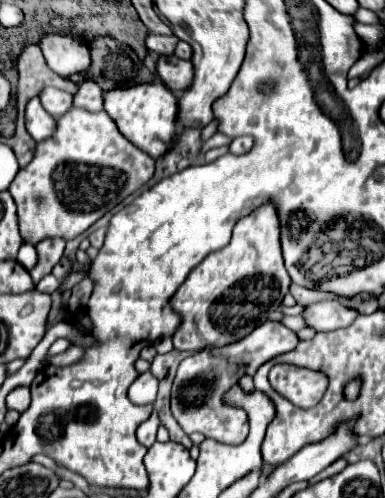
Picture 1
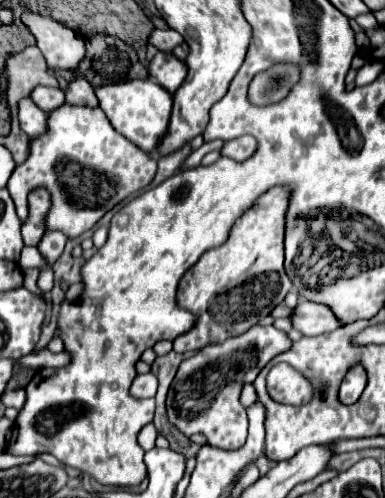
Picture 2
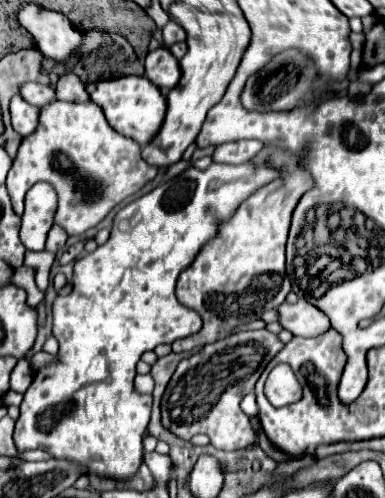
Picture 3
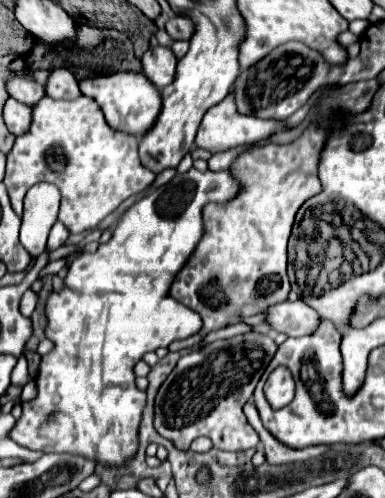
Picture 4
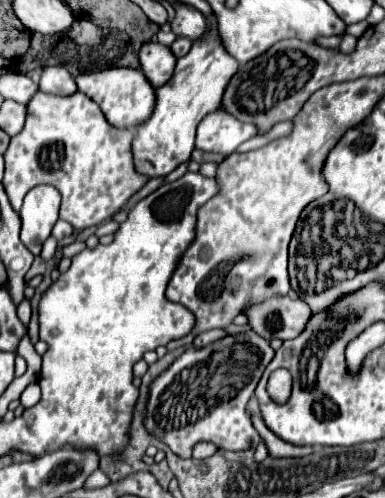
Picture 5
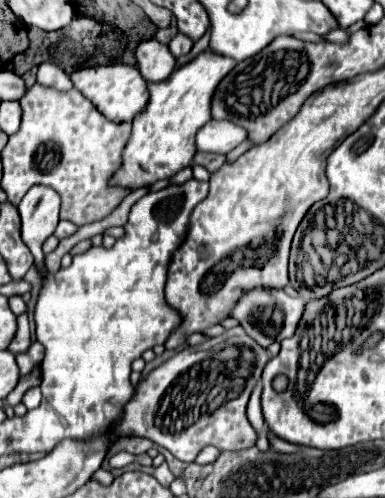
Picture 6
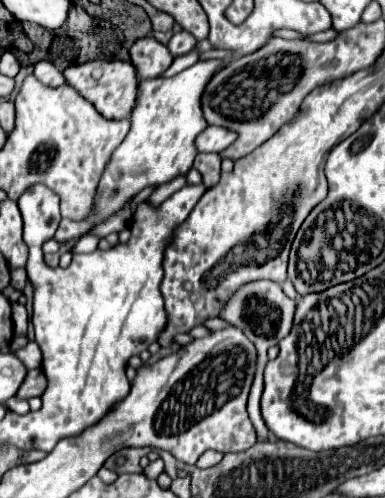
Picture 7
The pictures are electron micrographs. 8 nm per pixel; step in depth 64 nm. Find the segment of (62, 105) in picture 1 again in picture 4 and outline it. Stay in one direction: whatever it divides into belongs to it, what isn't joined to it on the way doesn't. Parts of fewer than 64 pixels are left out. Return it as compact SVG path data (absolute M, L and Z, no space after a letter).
M10 80L8 94L12 98L16 98L18 102L24 102L28 106L36 106L46 96L46 88L34 80Z

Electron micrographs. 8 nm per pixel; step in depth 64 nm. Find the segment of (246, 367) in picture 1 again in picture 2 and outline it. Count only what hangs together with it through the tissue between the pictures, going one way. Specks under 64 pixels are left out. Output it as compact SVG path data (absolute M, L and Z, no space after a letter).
M270 324L250 328L244 336L236 336L224 344L210 344L208 348L202 348L178 368L166 400L170 422L186 436L202 432L208 438L208 444L228 450L240 448L248 436L246 410L238 400L240 388L244 382L254 380L274 356L286 352L290 346L292 340L288 334Z

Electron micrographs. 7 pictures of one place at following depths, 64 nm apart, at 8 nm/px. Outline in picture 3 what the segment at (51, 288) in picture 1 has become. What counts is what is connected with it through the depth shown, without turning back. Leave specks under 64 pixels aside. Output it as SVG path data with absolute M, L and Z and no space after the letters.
M28 250L24 256L24 266L30 266L36 270L36 286L46 292L48 284L50 284L50 271L54 262L54 254L42 250L42 252L32 252Z

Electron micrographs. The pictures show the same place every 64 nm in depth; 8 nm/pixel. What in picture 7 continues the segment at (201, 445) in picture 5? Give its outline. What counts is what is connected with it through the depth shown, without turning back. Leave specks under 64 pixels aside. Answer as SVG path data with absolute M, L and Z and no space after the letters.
M206 450L200 458L198 458L198 462L196 462L196 466L198 468L210 468L210 466L214 466L214 464L218 464L220 460L222 460L222 452L216 452L216 450Z

